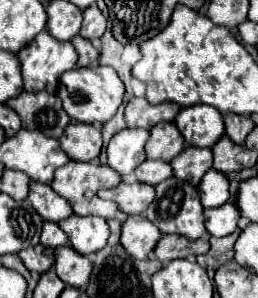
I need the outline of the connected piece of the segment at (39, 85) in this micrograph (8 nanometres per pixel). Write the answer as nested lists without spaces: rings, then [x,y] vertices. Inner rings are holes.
[[[47,30],[37,34],[17,56],[27,92],[57,92],[61,74],[77,64],[77,52],[71,42],[59,42]]]

